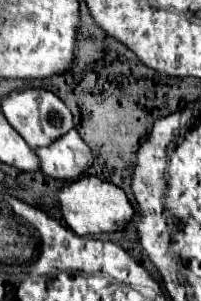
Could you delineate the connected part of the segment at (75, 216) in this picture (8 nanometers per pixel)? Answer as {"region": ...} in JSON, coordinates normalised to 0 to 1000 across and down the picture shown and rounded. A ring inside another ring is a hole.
{"region":[[[408,588],[388,601],[328,608],[289,635],[289,668],[318,708],[318,734],[378,781],[488,781],[488,774],[557,774],[617,767],[627,748],[667,721],[667,688],[647,681],[627,641],[488,588]]]}

